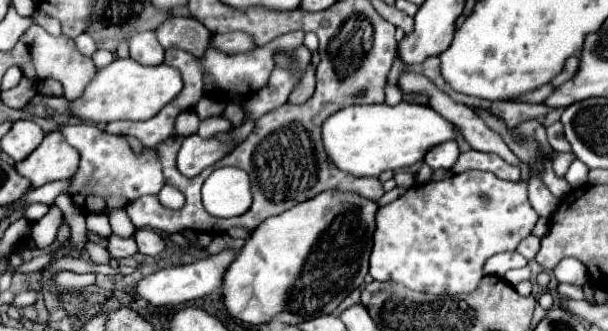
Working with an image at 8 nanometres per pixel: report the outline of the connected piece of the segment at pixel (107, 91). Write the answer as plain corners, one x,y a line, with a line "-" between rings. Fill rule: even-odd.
115,58
109,66
97,68
93,82
85,88
81,98
69,102
69,110
75,118
83,122
115,122
115,120
149,120
167,102
171,102
183,88
181,76
175,68
161,66
141,66
131,58

